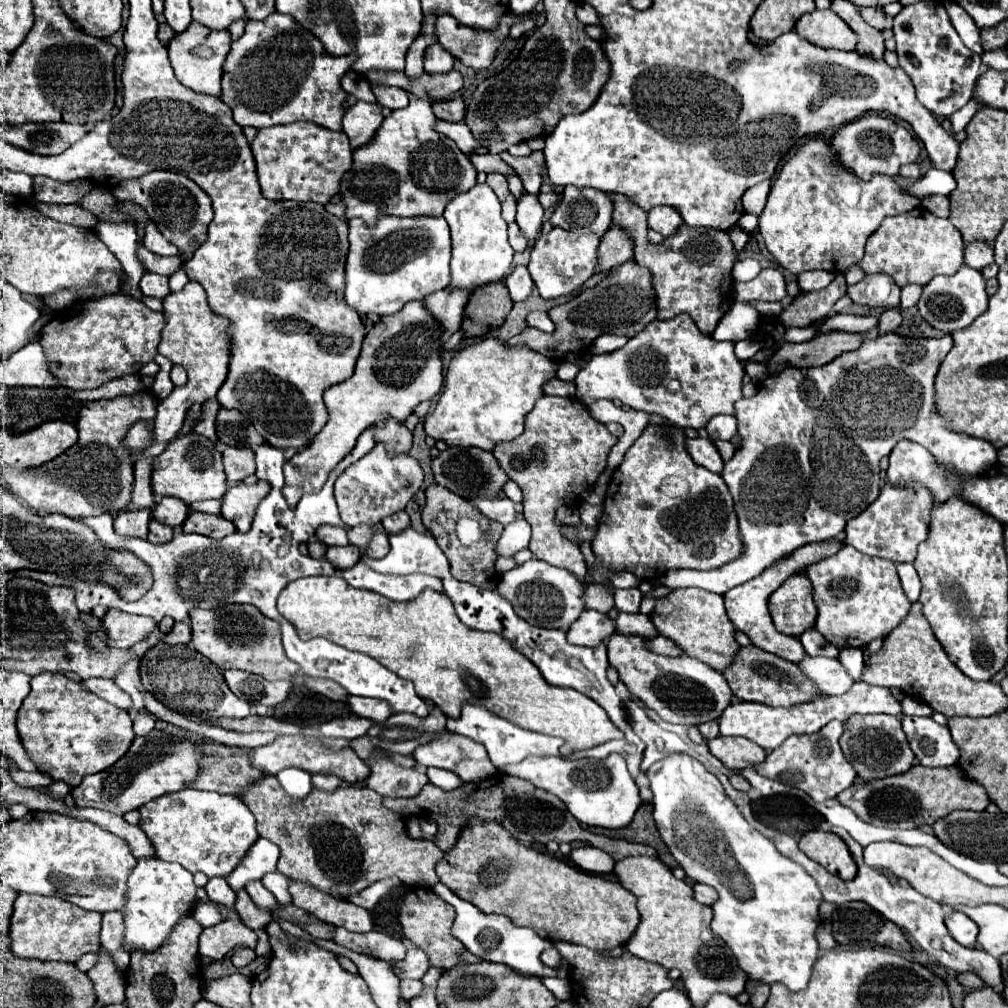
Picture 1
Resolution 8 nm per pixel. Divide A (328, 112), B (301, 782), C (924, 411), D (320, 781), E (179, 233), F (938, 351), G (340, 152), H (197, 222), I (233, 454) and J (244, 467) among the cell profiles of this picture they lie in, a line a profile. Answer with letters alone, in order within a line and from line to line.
A
B
C F
D
E H
G
I J

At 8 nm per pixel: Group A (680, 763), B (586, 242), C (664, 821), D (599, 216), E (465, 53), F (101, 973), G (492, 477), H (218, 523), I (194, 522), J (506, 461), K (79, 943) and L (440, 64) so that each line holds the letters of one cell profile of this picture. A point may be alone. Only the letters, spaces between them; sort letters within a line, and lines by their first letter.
A C
B
D
E
F
G
H I
J
K
L

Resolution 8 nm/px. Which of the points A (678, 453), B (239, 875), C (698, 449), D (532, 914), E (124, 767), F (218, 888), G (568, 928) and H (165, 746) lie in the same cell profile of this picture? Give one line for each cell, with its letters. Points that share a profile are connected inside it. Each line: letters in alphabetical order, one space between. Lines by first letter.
A
B
C
D G
E H
F

